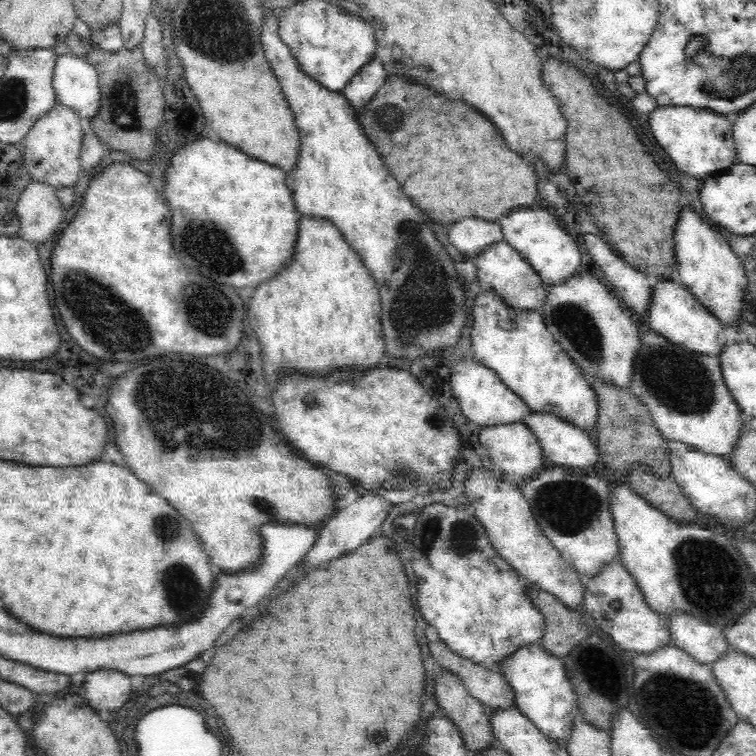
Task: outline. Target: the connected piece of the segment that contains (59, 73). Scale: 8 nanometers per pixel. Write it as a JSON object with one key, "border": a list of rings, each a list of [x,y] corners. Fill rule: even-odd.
{"border":[[[72,52],[57,55],[51,83],[56,102],[69,106],[83,121],[98,112],[99,76],[84,56]]]}

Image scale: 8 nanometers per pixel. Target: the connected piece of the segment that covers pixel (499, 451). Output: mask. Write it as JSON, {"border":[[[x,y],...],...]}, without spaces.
{"border":[[[523,421],[502,423],[498,426],[482,426],[482,428],[478,428],[478,442],[488,450],[490,464],[509,479],[510,476],[514,476],[520,482],[520,480],[534,478],[538,470],[542,466],[546,466],[537,440]]]}

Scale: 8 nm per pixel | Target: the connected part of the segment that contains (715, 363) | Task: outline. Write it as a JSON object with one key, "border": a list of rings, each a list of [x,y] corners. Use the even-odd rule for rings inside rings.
{"border":[[[642,324],[639,339],[628,390],[648,409],[662,439],[684,442],[706,453],[728,456],[738,440],[743,420],[741,410],[724,383],[719,358],[668,341]]]}

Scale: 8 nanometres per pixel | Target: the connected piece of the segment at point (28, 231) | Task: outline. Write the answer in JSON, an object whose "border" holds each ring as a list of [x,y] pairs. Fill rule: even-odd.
{"border":[[[30,182],[20,193],[15,208],[21,224],[20,236],[37,245],[49,240],[64,219],[63,209],[54,187]]]}

